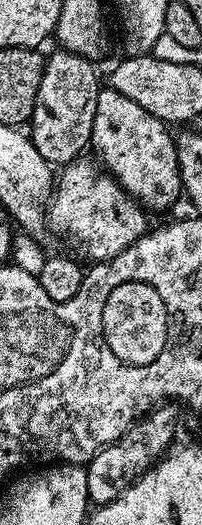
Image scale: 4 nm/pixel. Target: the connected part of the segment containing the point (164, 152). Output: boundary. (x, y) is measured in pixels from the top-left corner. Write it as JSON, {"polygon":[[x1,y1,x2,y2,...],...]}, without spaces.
{"polygon":[[102,88,95,104,95,120,91,128,91,150,96,161,117,183,140,202,146,211,165,210,182,197,181,173,177,159,177,143,169,135,170,127,151,112,139,108,135,100,127,100,123,92]]}

